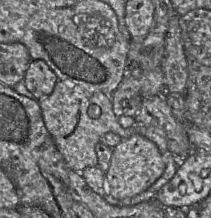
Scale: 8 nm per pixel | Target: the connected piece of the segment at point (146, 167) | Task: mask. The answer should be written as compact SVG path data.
M142 135L123 139L112 149L109 169L105 172L107 193L110 198L123 201L149 188L165 170L164 155L158 147Z

